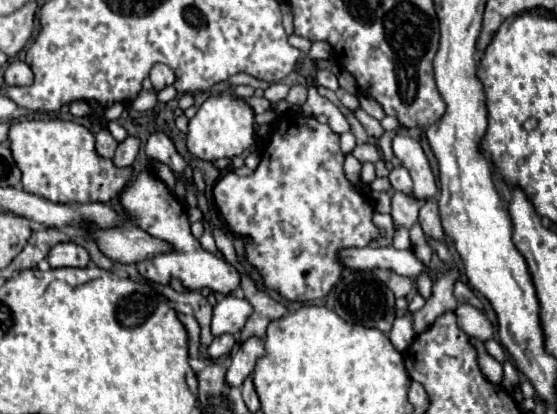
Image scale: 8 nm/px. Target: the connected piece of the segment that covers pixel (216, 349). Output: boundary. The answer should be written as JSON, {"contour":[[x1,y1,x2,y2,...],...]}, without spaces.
{"contour":[[222,334,222,336,214,338,212,344,208,346,208,356,210,356,212,360,222,358,224,354,228,354,228,352,232,350,234,342,236,342,236,340,234,340,234,336,230,336,230,334]]}

